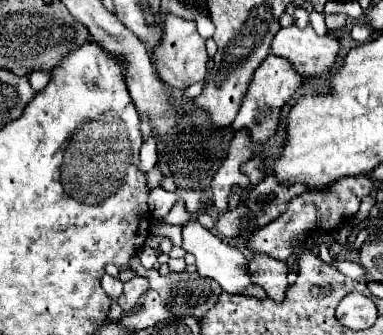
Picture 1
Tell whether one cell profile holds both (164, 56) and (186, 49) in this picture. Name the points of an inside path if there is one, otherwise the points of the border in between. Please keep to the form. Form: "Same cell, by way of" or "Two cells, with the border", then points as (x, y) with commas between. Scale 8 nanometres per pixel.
Same cell, by way of (174, 63)

